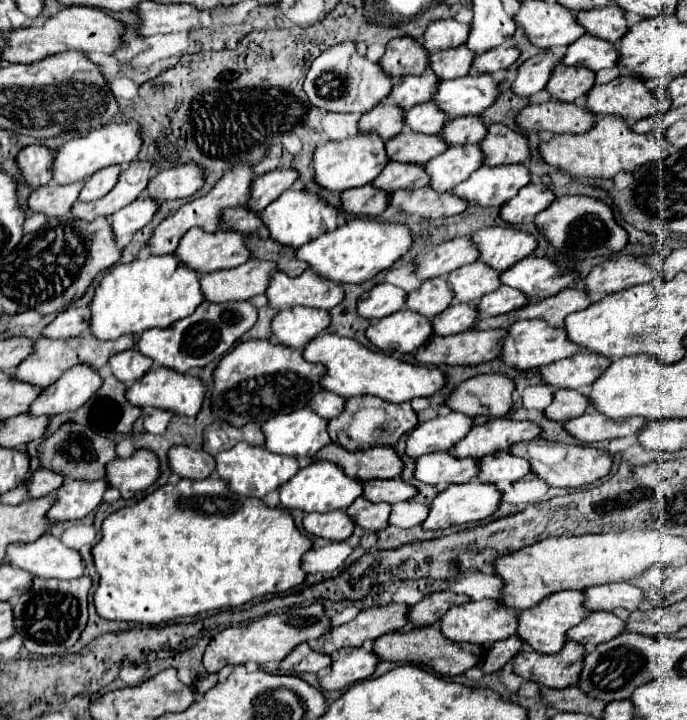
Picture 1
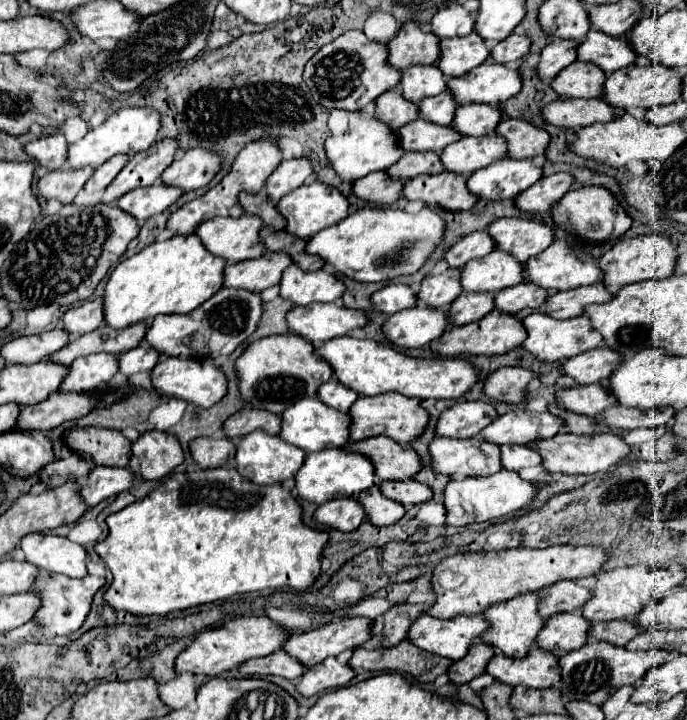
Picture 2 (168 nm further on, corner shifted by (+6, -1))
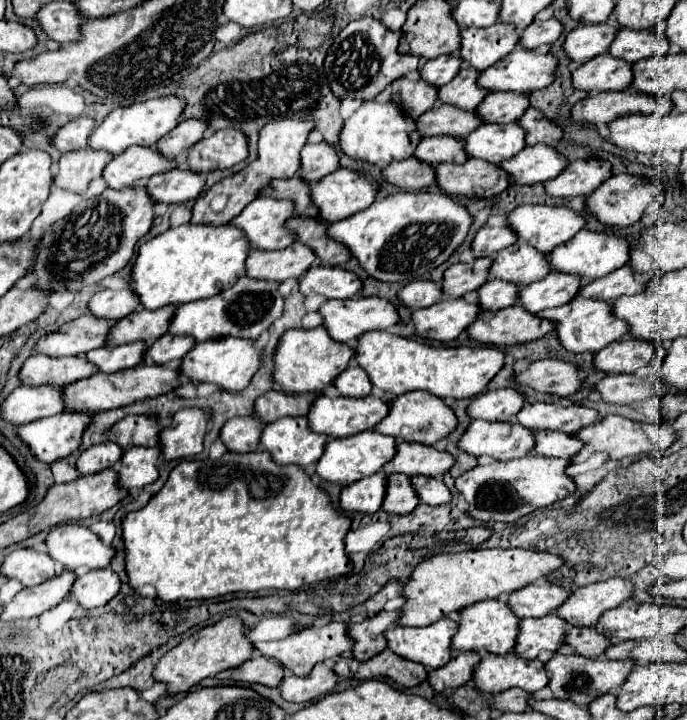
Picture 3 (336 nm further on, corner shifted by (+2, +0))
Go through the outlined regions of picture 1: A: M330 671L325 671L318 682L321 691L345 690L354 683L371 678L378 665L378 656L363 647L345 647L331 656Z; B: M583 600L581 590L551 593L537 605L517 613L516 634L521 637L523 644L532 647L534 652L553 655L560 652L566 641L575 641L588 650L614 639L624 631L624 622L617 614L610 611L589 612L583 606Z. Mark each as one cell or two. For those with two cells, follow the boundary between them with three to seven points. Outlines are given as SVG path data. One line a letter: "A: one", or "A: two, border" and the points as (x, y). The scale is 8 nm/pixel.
A: one
B: two, border (588, 611), (565, 634), (567, 640)

